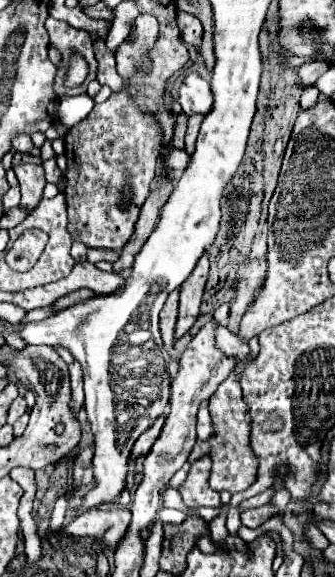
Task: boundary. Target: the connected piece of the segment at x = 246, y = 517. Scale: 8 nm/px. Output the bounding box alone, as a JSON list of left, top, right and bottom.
[240,506,271,528]

